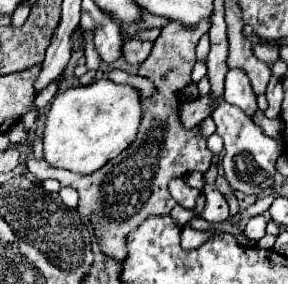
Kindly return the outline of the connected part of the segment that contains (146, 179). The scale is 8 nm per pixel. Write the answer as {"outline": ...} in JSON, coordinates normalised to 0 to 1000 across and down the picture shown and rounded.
{"outline":[[[701,70],[681,99],[639,99],[625,77],[590,77],[563,99],[521,197],[479,239],[479,268],[514,275],[535,296],[542,331],[528,345],[493,345],[493,423],[472,493],[403,549],[403,563],[382,563],[347,592],[347,606],[326,606],[319,620],[264,620],[257,606],[167,592],[167,577],[125,563],[111,535],[90,549],[90,592],[132,634],[194,627],[215,655],[271,669],[271,746],[319,768],[347,873],[389,908],[431,908],[431,845],[458,803],[479,803],[486,782],[528,754],[590,754],[597,690],[583,641],[597,627],[639,627],[667,599],[722,599],[729,585],[736,535],[694,465],[701,444],[688,437],[646,458],[625,423],[625,324],[667,289],[660,261],[681,218],[681,155],[722,99],[729,70]]]}

